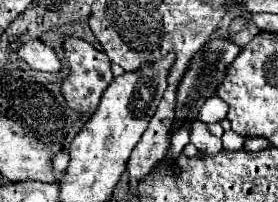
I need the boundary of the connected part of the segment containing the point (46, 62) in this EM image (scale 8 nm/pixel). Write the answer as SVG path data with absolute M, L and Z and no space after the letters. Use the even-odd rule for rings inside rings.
M28 41L18 49L18 57L24 59L32 69L46 73L60 73L62 65L56 51L40 41Z

